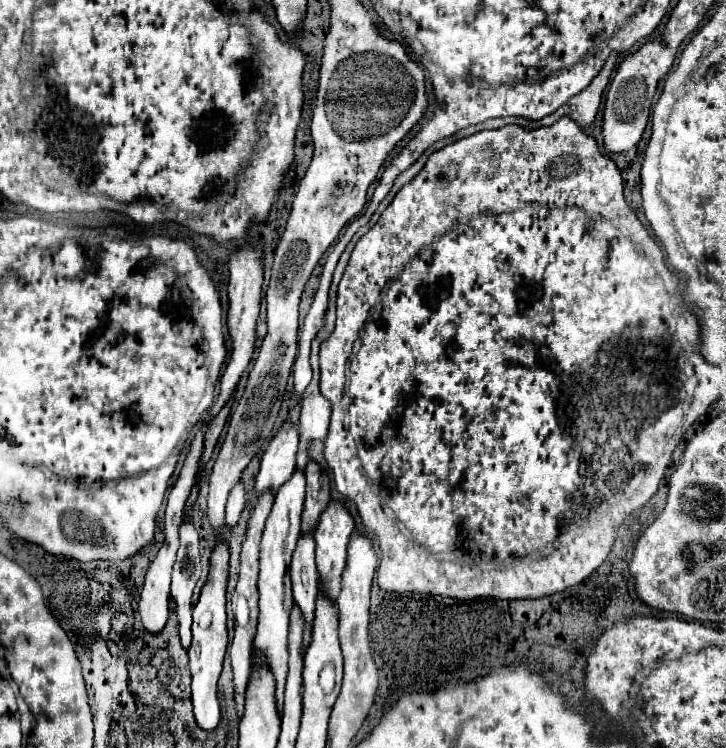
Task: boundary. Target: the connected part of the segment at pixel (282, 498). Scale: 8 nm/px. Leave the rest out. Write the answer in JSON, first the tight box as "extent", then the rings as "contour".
{"extent":[254,469,304,711],"contour":[[[296,469],[292,477],[276,491],[276,499],[272,511],[266,519],[264,535],[260,541],[260,577],[258,577],[258,591],[260,591],[260,619],[258,619],[258,633],[254,639],[256,649],[266,657],[274,677],[276,677],[276,697],[282,711],[282,693],[284,693],[284,677],[288,671],[288,653],[286,653],[286,635],[288,635],[288,615],[292,609],[292,587],[288,577],[290,557],[296,547],[296,539],[300,535],[300,515],[304,505],[304,473]]]}

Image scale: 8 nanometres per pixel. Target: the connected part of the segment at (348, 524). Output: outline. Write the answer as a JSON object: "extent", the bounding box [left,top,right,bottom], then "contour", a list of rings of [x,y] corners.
{"extent":[314,501,354,599],"contour":[[[330,501],[322,511],[314,539],[316,565],[324,591],[336,599],[340,593],[340,575],[346,565],[346,545],[354,531],[354,519],[340,501]]]}

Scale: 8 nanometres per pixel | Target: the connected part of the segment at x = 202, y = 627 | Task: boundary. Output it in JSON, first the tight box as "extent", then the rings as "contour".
{"extent":[188,541,230,731],"contour":[[[218,541],[210,555],[210,573],[206,585],[202,587],[198,605],[194,607],[194,623],[192,623],[192,645],[188,649],[190,673],[192,673],[192,703],[194,717],[198,725],[206,731],[212,731],[220,721],[220,703],[216,697],[216,683],[222,673],[222,661],[228,645],[226,631],[226,587],[228,587],[228,561],[230,549],[226,541]]]}

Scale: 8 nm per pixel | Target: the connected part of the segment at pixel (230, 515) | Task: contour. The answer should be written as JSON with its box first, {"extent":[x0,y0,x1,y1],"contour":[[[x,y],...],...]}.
{"extent":[226,481,246,527],"contour":[[[238,481],[236,487],[230,491],[228,505],[226,505],[226,523],[228,523],[230,527],[238,521],[238,517],[240,517],[240,513],[242,513],[242,509],[244,509],[244,501],[246,501],[244,495],[246,495],[244,483]]]}

